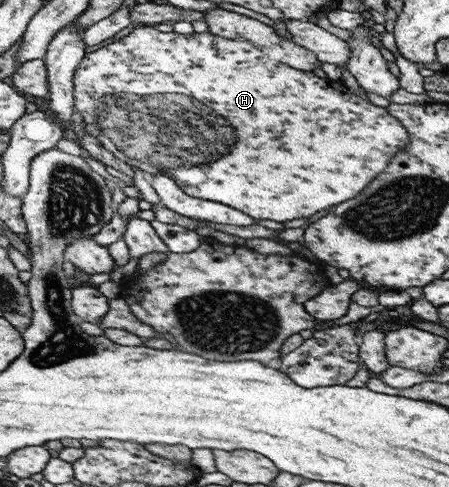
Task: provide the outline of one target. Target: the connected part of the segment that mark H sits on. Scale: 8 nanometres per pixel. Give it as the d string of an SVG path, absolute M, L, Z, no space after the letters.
M153 25L137 26L119 41L87 53L78 64L73 76L74 108L82 114L85 130L95 136L119 160L126 162L131 167L135 166L135 168L149 172L151 175L160 172L170 173L189 196L233 206L257 220L289 222L289 220L297 220L297 218L305 218L305 216L309 218L321 210L327 210L331 206L337 206L345 200L355 198L361 190L365 190L369 186L371 180L375 180L377 174L381 174L387 168L391 159L410 141L407 129L398 118L388 113L387 108L377 106L369 99L357 96L349 90L344 82L331 80L324 76L319 78L314 72L303 72L302 69L295 69L288 64L269 58L262 49L255 48L251 43L229 40L209 32L183 35L174 31L161 32Z

